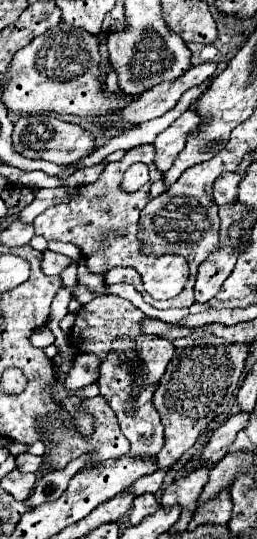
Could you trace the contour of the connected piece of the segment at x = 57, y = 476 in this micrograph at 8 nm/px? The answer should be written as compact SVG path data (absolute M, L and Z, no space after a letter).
M87 453L87 455L81 455L81 457L73 459L71 463L67 463L65 469L49 471L47 475L43 475L43 477L37 481L37 485L35 485L35 493L29 497L31 505L37 507L37 505L41 505L41 503L55 501L55 499L67 489L69 479L89 463L89 457L91 457L89 453Z

